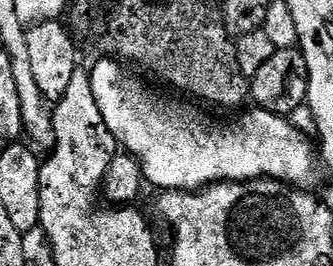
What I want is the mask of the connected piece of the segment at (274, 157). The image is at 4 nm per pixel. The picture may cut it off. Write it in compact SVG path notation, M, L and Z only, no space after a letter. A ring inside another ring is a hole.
M105 59L94 69L89 69L92 94L115 141L142 164L142 174L147 185L155 184L158 190L171 192L196 192L219 182L245 182L265 178L299 190L313 189L310 187L314 184L315 145L310 145L305 140L307 137L298 132L287 117L277 116L265 112L263 108L255 107L254 112L243 111L243 116L239 120L222 125L220 121L205 116L202 113L205 111L201 107L185 99L165 100L164 97L157 96L152 89L145 88L136 77L129 76L125 72L127 69L117 59Z

